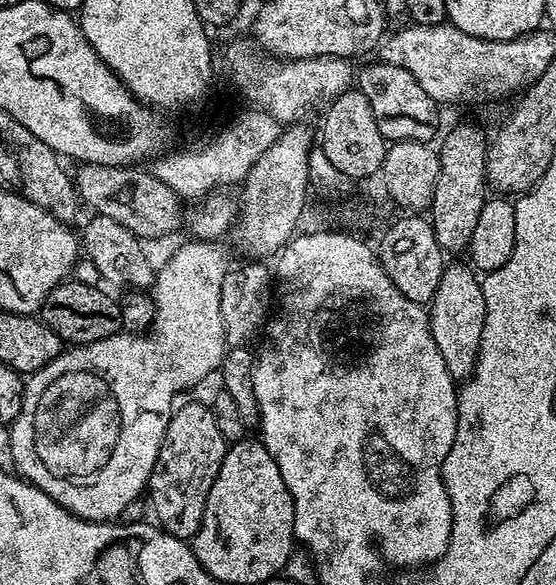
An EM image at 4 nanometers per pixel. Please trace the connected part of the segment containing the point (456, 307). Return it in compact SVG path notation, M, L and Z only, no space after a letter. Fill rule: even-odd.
M449 263L445 267L437 292L427 309L430 330L438 346L438 354L442 354L452 379L457 382L469 379L476 369L482 326L486 322L486 298L482 294L481 277L467 263L465 264Z

